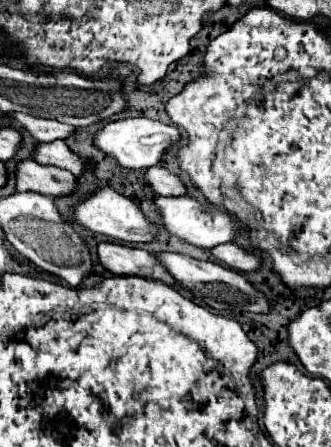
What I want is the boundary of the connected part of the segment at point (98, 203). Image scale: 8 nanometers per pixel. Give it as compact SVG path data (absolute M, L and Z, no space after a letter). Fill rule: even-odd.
M112 187L98 189L92 197L84 199L74 209L74 217L80 225L88 227L90 231L96 231L96 233L102 233L102 235L108 235L112 239L120 239L126 243L152 243L158 239L158 233L160 233L160 227L142 213L138 203L116 193Z

